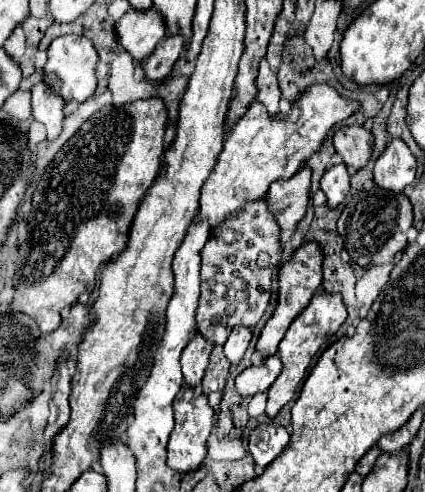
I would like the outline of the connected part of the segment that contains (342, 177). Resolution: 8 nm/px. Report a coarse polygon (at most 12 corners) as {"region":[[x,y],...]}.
{"region":[[343,163],[321,177],[327,205],[337,207],[349,193],[349,173]]}

